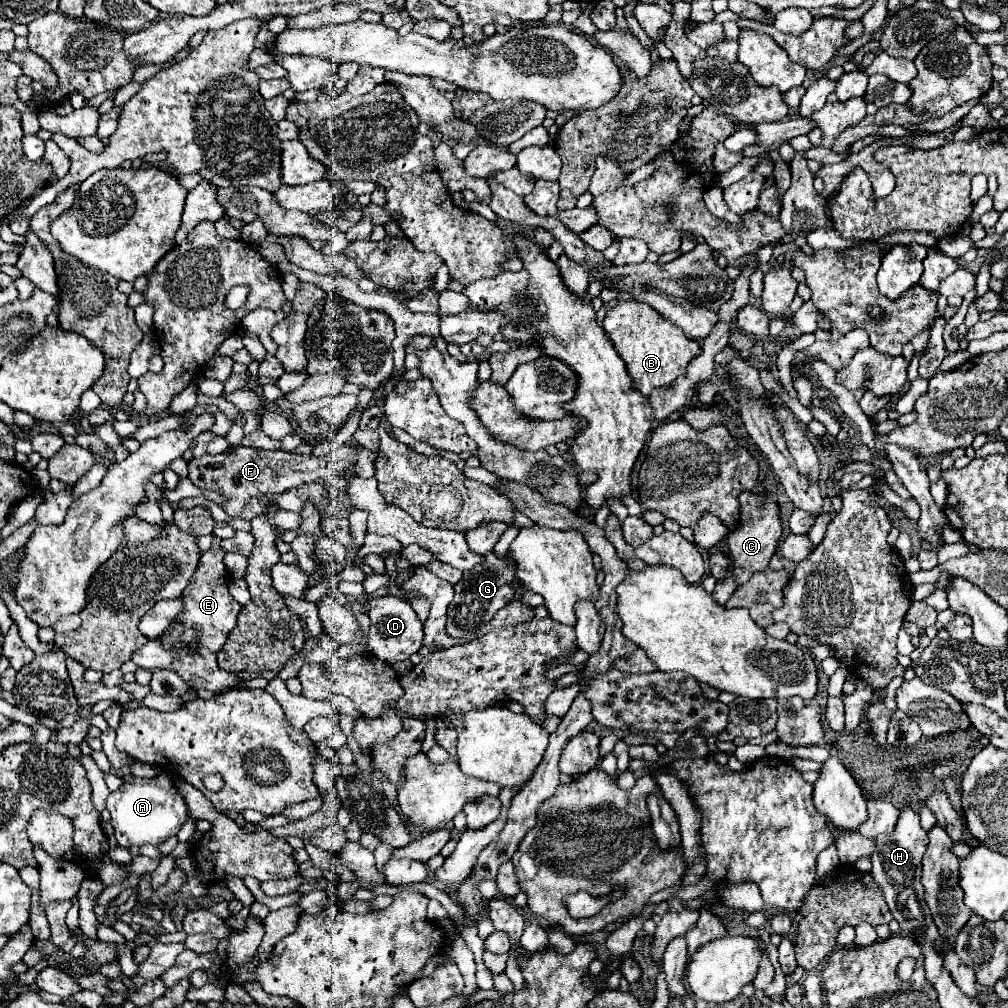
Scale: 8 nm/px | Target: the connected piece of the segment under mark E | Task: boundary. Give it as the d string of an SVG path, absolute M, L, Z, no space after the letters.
M213 537L211 549L201 555L195 575L191 577L187 591L183 591L183 613L175 621L175 627L171 627L171 631L167 631L163 639L159 639L163 647L171 647L171 655L175 655L175 663L171 665L171 669L193 689L209 689L213 693L235 689L245 681L239 675L223 671L215 665L215 655L219 647L223 647L229 631L237 625L237 615L241 611L241 605L227 591L229 573L223 565L225 551L219 547L219 541L219 537Z

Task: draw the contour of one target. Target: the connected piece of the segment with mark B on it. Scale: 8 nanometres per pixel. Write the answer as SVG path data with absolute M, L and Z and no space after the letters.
M623 301L611 307L603 321L603 329L619 357L625 361L627 373L633 379L633 389L641 391L645 397L649 397L657 387L671 387L677 377L685 375L691 359L701 351L699 341L689 339L681 327L673 325L651 305L641 301Z

